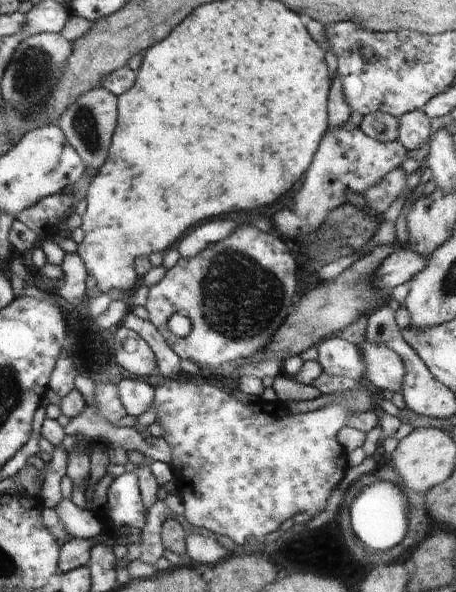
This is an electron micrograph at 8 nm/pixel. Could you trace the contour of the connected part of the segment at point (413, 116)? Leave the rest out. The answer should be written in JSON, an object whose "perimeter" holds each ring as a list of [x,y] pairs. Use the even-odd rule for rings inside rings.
{"perimeter":[[[423,110],[404,113],[398,120],[398,140],[407,151],[413,151],[427,143],[435,127]]]}

